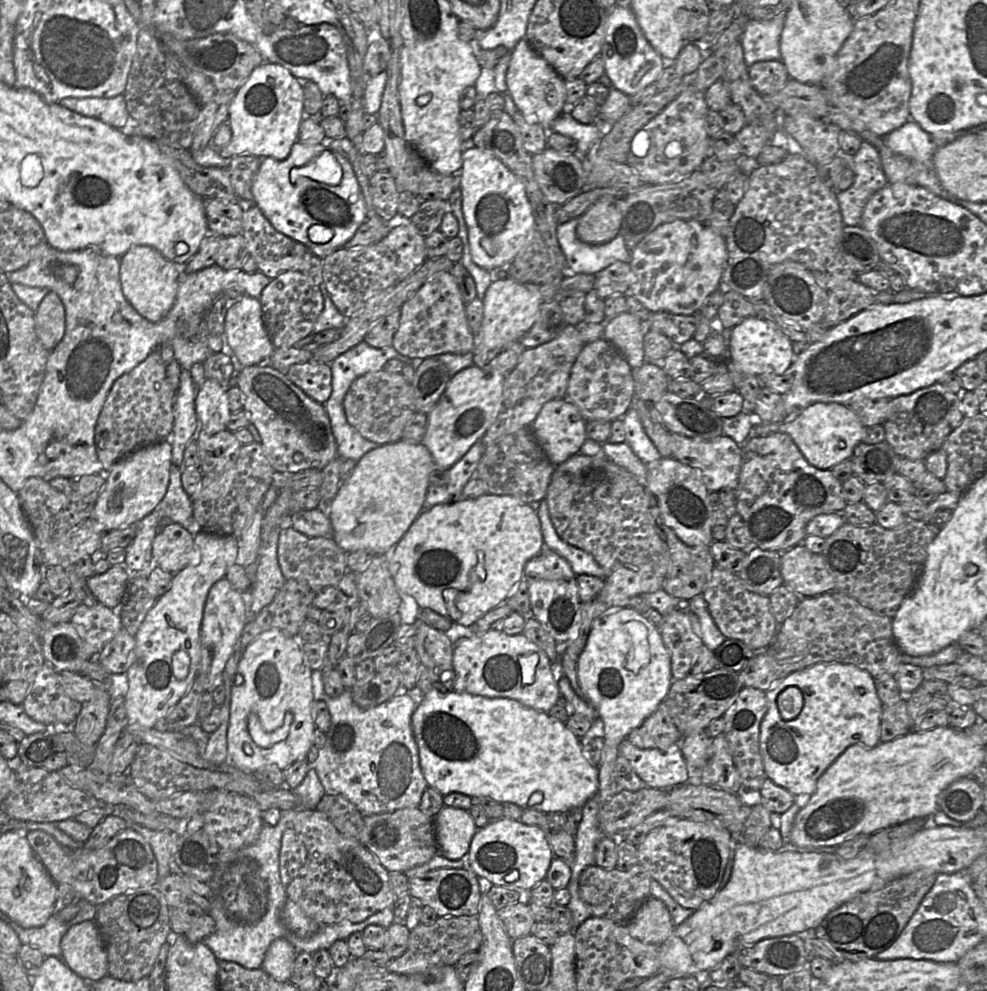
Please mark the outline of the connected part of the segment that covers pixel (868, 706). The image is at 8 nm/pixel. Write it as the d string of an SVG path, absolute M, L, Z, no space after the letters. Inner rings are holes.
M821 662L806 669L793 672L778 681L766 692L767 712L760 725L759 751L762 756L766 777L789 791L793 796L811 795L816 789L818 778L849 746L854 744L872 748L881 741L880 719L883 710L876 690L876 680L869 672L853 664ZM787 687L801 690L804 705L799 715L792 720L783 720L777 707L779 694Z

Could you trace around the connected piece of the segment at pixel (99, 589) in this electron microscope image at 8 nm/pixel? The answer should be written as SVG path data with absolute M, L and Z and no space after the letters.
M113 565L105 573L91 576L86 582L99 603L118 608L127 588L127 578L124 565Z

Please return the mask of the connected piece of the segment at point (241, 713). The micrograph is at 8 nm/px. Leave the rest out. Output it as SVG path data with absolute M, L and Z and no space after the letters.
M273 628L261 633L253 640L245 649L237 666L231 690L230 704L230 720L227 731L227 760L225 763L232 765L245 772L253 773L265 765L276 765L281 770L284 770L297 760L306 759L309 749L314 741L314 731L316 725L314 723L314 695L312 684L312 669L302 651L291 636L285 635L279 629Z

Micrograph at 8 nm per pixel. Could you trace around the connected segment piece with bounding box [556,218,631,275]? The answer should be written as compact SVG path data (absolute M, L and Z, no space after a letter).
M578 218L558 225L557 240L566 259L567 273L595 275L615 262L629 263L631 251L618 234L611 241L592 245L580 241L576 235Z

